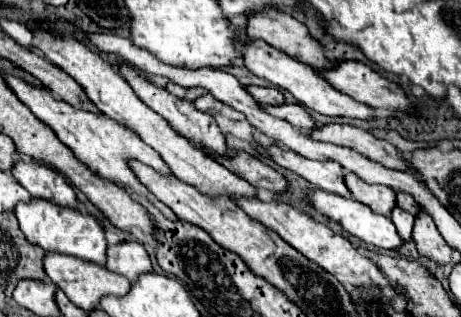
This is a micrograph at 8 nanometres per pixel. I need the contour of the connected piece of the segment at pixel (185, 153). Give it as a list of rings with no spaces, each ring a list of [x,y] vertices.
[[[34,30],[32,46],[42,50],[52,64],[56,64],[64,72],[68,72],[86,90],[88,98],[98,106],[98,110],[102,110],[112,120],[124,124],[126,128],[134,130],[148,146],[152,146],[162,156],[162,160],[166,164],[170,164],[170,170],[174,172],[174,176],[178,176],[178,180],[182,180],[186,184],[194,184],[194,188],[198,188],[202,194],[206,194],[210,198],[218,198],[218,196],[258,198],[258,188],[256,186],[252,186],[250,182],[246,182],[238,174],[230,172],[228,168],[224,168],[220,162],[216,162],[212,156],[204,154],[202,150],[192,148],[192,144],[186,138],[176,134],[162,116],[158,116],[152,108],[148,108],[134,94],[132,86],[122,78],[122,74],[112,64],[102,60],[84,42],[76,40],[74,36],[64,36],[62,38],[62,36],[52,36],[46,30]]]

